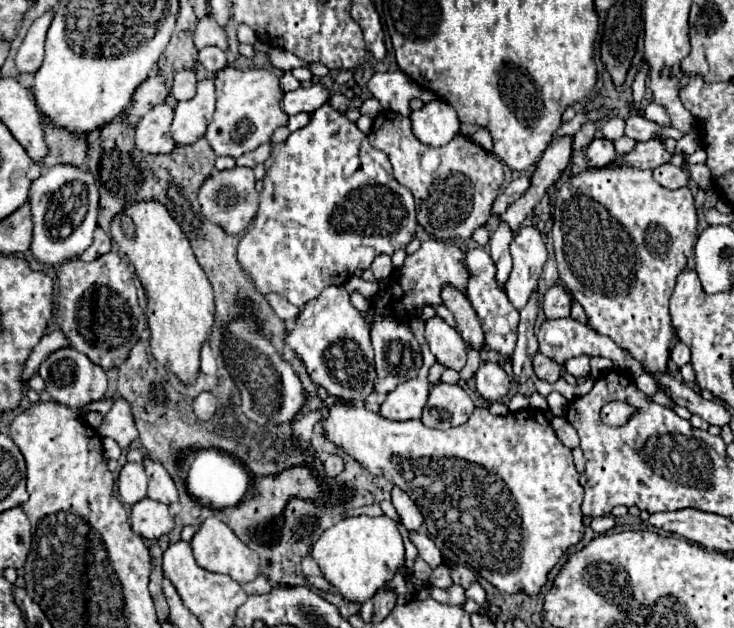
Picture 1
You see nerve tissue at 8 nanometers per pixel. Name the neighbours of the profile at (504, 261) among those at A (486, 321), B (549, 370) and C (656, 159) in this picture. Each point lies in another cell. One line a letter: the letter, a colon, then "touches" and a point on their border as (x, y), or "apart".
A: touches (496, 271)
B: apart
C: apart

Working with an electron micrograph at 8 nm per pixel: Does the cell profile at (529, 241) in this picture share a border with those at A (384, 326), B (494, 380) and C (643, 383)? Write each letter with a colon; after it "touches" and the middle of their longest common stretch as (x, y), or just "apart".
A: apart
B: apart
C: apart

